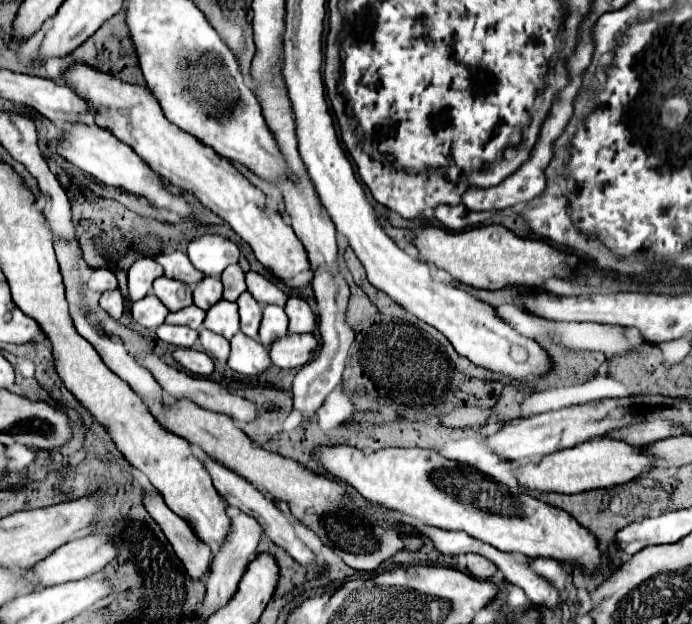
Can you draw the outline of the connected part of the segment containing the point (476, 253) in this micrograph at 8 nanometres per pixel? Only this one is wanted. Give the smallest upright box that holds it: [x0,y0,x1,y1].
[411,225,569,289]

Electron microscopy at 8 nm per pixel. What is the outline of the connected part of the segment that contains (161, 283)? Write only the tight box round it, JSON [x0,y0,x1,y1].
[153,275,193,311]

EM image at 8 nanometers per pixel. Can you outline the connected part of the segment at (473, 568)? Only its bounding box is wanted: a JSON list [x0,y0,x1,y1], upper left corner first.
[467,553,497,579]

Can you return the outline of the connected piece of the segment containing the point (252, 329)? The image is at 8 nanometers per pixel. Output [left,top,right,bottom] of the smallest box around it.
[237,291,263,339]

